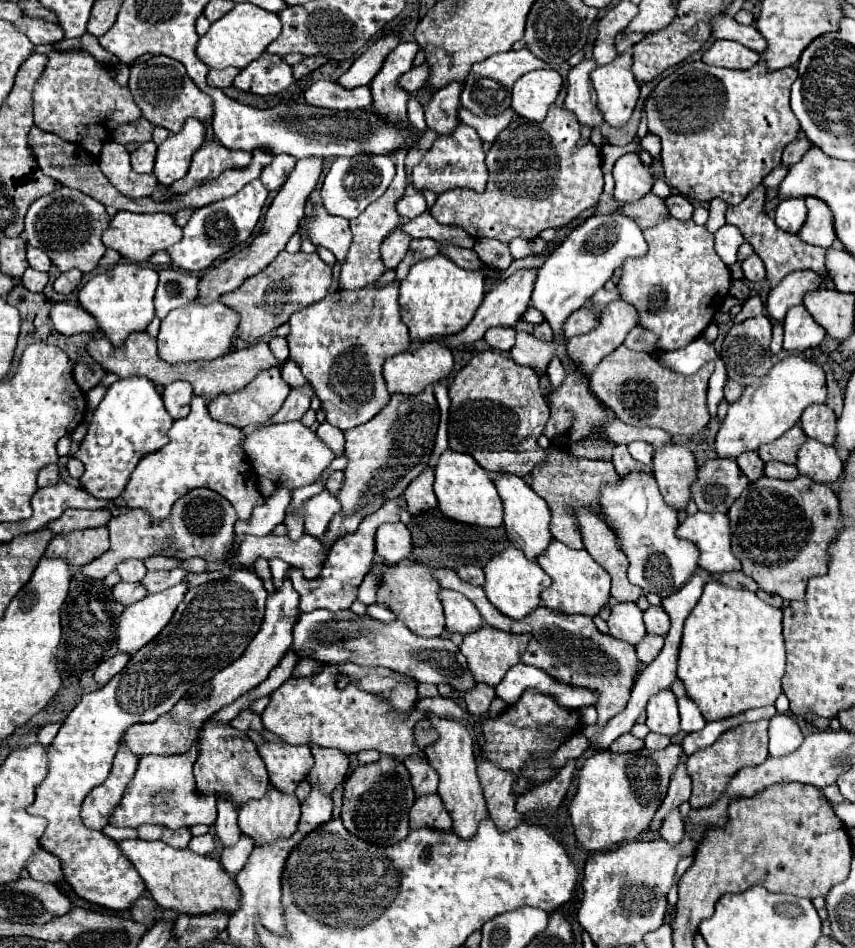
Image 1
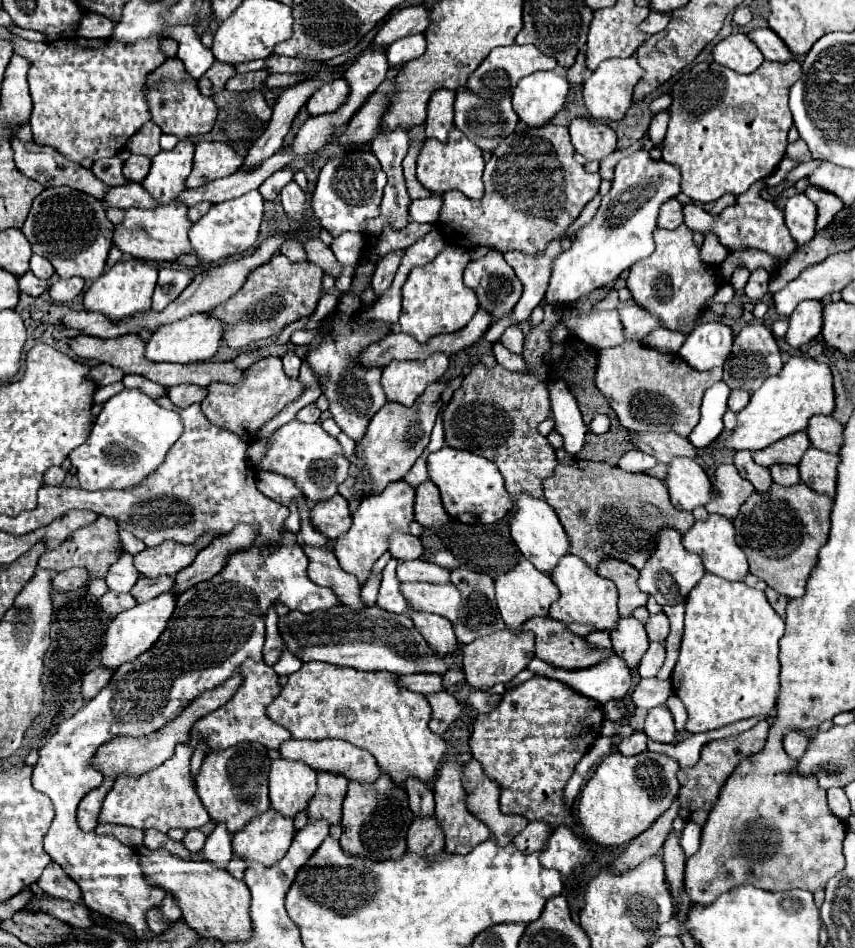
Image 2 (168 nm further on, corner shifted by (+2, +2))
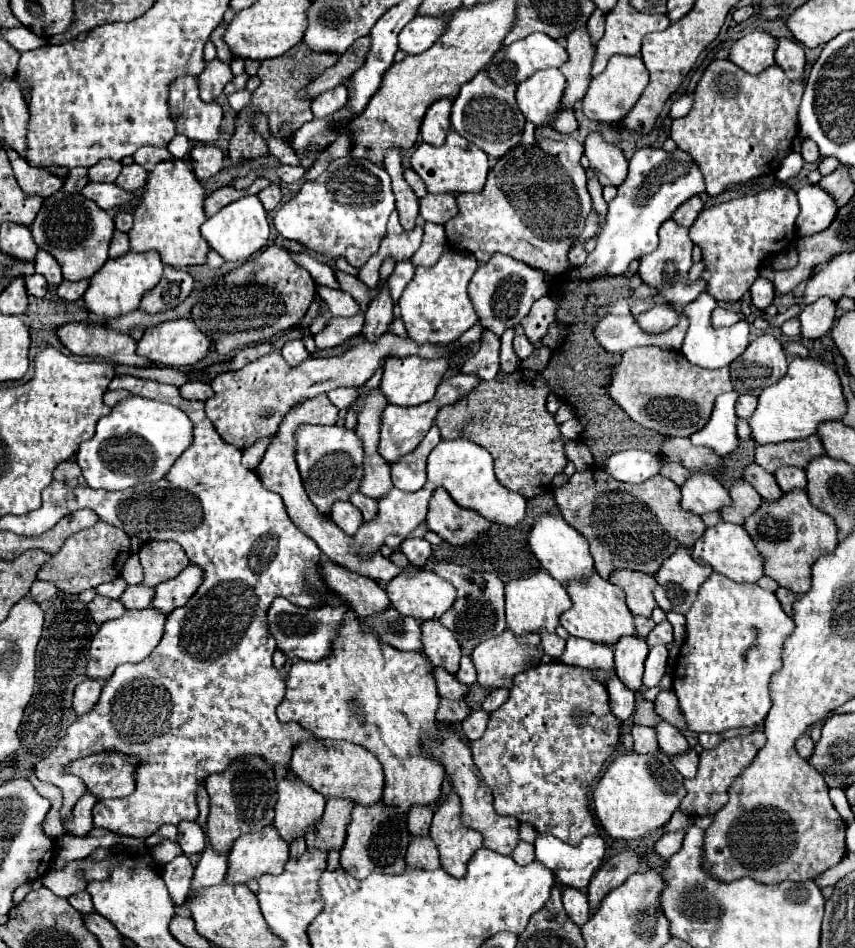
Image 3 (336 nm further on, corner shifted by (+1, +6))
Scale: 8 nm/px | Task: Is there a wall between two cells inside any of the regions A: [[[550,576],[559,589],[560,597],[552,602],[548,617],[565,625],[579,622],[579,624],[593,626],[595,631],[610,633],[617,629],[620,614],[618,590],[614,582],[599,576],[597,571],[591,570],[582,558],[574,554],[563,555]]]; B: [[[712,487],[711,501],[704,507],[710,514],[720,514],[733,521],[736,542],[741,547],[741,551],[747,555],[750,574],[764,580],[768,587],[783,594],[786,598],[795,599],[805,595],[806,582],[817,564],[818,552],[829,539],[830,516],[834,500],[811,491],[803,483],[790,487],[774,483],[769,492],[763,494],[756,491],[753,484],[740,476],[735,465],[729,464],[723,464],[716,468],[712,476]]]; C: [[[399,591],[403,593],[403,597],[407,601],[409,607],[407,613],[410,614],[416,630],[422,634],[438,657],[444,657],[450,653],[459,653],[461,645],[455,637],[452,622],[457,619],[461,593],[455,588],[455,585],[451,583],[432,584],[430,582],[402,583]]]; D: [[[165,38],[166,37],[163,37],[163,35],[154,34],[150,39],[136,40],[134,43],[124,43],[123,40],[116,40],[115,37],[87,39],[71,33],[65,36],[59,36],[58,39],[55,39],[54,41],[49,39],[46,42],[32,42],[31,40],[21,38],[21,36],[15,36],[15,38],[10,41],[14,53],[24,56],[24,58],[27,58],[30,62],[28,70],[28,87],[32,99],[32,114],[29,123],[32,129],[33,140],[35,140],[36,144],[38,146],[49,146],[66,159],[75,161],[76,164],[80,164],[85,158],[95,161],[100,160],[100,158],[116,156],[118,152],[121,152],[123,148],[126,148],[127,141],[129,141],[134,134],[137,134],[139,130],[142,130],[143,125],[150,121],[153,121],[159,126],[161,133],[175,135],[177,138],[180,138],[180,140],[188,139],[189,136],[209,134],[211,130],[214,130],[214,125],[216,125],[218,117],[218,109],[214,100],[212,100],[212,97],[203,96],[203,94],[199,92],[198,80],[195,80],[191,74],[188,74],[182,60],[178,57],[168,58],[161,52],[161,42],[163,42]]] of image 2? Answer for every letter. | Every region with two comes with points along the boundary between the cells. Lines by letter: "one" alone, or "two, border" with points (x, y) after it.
A: one
B: two, border (756, 491), (753, 491), (746, 498), (733, 520)
C: two, border (409, 609), (436, 613), (451, 622)
D: two, border (168, 59), (146, 77), (145, 97), (152, 120)

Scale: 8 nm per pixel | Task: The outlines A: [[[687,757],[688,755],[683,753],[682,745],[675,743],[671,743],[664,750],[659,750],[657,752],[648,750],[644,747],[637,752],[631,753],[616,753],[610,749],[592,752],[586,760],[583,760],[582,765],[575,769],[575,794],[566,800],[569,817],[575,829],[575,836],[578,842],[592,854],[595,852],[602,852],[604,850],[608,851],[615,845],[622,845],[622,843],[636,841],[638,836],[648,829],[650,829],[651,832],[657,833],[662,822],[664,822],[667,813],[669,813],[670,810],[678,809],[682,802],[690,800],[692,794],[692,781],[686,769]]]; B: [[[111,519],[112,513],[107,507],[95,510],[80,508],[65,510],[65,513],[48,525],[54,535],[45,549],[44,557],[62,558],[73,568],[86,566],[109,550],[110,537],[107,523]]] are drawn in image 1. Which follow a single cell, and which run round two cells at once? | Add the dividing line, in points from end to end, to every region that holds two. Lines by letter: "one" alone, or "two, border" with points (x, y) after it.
A: two, border (682, 752), (678, 756), (676, 766), (669, 778), (662, 802), (649, 824), (650, 828)
B: two, border (106, 526), (100, 525), (98, 527), (74, 529), (54, 534)

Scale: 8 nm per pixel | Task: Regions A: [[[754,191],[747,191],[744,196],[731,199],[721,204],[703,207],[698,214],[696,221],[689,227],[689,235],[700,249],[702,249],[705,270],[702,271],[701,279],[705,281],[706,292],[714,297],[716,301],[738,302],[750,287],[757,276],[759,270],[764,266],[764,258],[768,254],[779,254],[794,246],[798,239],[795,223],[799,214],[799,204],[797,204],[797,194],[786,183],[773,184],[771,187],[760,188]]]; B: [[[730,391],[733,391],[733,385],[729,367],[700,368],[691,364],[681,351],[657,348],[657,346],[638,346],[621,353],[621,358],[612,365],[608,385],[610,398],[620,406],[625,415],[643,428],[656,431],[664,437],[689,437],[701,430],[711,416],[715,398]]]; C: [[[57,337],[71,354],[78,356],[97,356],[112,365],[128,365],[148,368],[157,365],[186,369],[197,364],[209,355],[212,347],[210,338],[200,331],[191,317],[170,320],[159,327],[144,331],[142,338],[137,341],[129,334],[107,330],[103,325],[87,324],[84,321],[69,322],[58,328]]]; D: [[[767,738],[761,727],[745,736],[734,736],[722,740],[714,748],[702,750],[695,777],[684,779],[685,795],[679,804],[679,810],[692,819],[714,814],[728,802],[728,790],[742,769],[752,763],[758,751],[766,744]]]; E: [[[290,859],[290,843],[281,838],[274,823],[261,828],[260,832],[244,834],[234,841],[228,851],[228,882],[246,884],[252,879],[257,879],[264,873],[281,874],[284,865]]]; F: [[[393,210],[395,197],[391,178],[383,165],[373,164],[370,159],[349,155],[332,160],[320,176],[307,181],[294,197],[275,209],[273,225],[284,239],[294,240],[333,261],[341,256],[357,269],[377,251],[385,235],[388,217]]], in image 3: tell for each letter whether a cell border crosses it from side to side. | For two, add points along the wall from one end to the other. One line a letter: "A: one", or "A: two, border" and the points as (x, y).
A: one
B: one
C: two, border (137, 341), (135, 351), (153, 363)
D: one
E: one
F: one

